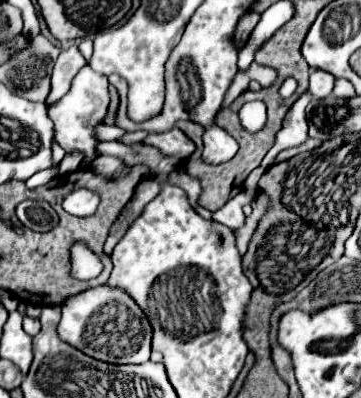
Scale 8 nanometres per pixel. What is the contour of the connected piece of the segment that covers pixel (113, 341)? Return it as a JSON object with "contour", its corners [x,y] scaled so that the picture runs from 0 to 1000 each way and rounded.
{"contour":[[[291,716],[191,746],[175,761],[175,796],[158,817],[158,837],[180,862],[219,862],[219,882],[235,892],[313,917],[402,912],[418,892],[424,827],[402,786],[346,731]]]}

